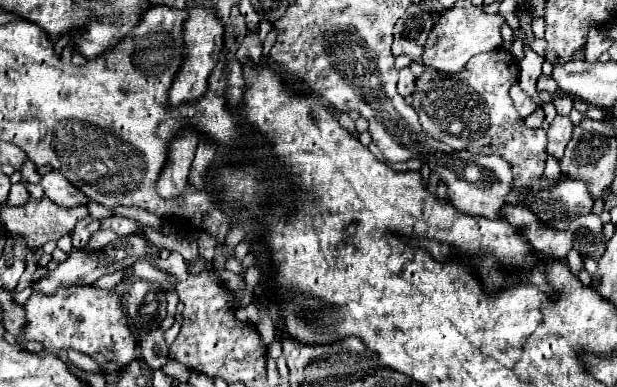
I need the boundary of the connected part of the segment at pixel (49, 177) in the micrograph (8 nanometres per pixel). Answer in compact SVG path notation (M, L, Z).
M51 170L49 174L43 176L41 186L45 190L45 196L55 200L57 206L61 208L75 208L75 206L87 206L87 196L79 192L61 172Z

